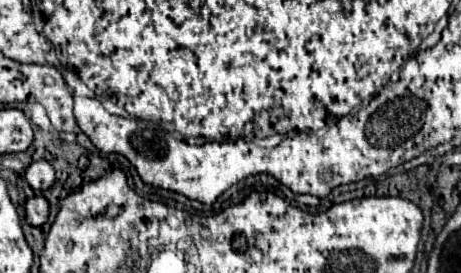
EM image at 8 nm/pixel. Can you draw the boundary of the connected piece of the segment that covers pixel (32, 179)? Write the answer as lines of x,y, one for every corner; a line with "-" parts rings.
33,161
25,173
27,183
33,187
33,191
45,191
55,181
55,171
47,161

